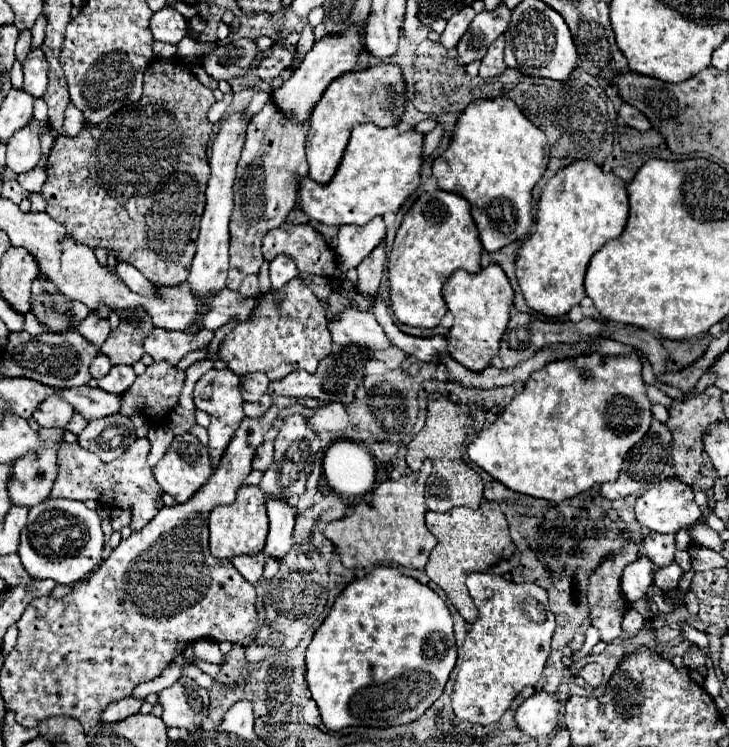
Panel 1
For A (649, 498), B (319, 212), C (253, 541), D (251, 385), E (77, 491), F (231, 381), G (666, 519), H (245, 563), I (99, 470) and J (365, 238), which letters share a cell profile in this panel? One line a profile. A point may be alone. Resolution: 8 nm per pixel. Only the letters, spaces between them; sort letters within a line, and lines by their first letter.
A G
B
C
D
E I
F
H
J

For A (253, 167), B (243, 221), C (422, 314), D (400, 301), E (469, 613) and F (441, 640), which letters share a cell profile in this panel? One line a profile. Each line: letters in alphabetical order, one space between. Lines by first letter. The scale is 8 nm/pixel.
A B
C D
E
F

